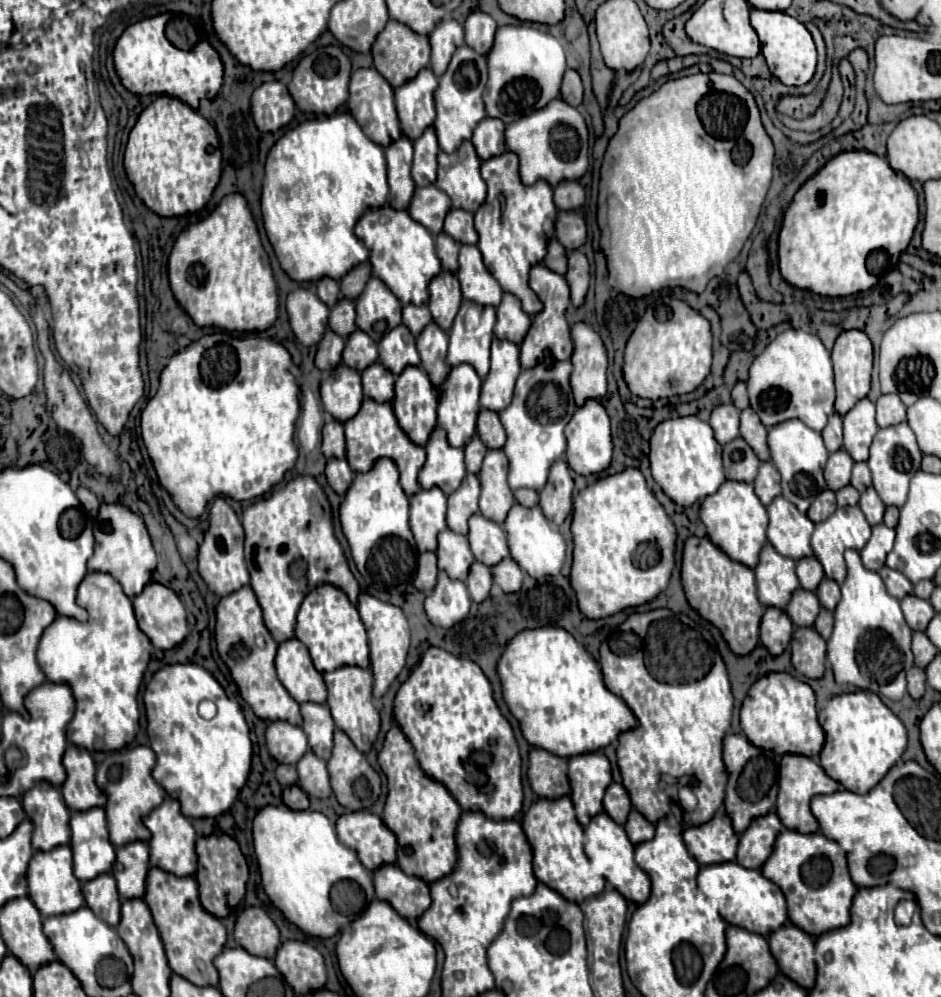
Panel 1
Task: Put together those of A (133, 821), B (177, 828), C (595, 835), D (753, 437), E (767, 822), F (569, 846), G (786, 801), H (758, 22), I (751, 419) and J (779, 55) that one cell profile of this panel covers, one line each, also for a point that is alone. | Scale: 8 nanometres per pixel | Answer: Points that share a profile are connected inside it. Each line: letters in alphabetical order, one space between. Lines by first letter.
A
B
C
D I
E
F
G
H J

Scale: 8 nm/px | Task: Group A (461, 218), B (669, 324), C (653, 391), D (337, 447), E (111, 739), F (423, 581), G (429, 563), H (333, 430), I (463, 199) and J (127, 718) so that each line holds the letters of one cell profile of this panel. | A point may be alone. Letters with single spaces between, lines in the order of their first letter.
A
B C
D H
E J
F G
I

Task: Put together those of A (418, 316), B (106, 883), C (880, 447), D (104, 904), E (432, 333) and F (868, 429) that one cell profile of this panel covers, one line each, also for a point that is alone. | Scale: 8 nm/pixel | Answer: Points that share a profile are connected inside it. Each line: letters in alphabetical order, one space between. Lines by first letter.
A
B D
C
E
F

